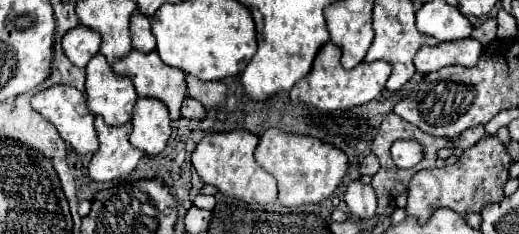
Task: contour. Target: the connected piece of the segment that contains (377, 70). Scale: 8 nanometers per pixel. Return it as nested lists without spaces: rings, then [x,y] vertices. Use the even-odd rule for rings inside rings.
[[[326,43],[320,53],[314,59],[314,65],[310,69],[310,73],[298,81],[290,93],[290,101],[292,103],[304,103],[304,105],[312,105],[316,109],[320,109],[322,113],[330,113],[330,111],[340,111],[340,109],[352,109],[358,105],[364,105],[372,99],[376,99],[382,89],[386,79],[390,77],[392,67],[384,61],[376,61],[376,63],[360,63],[354,69],[346,71],[340,65],[340,47]]]

